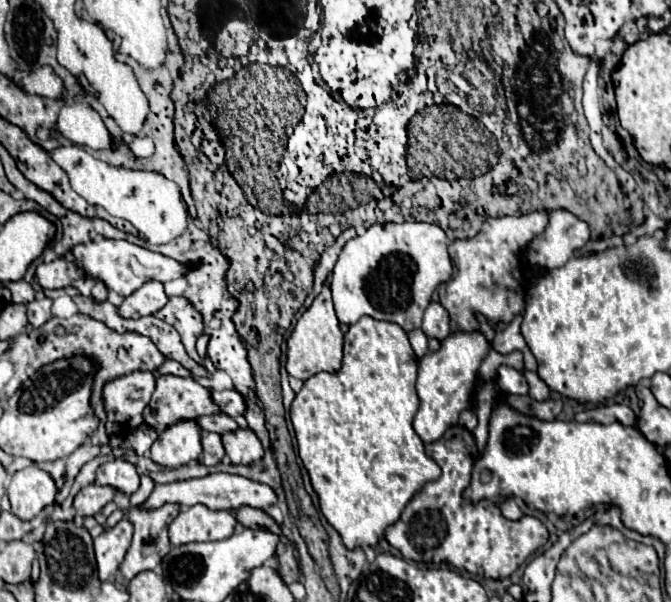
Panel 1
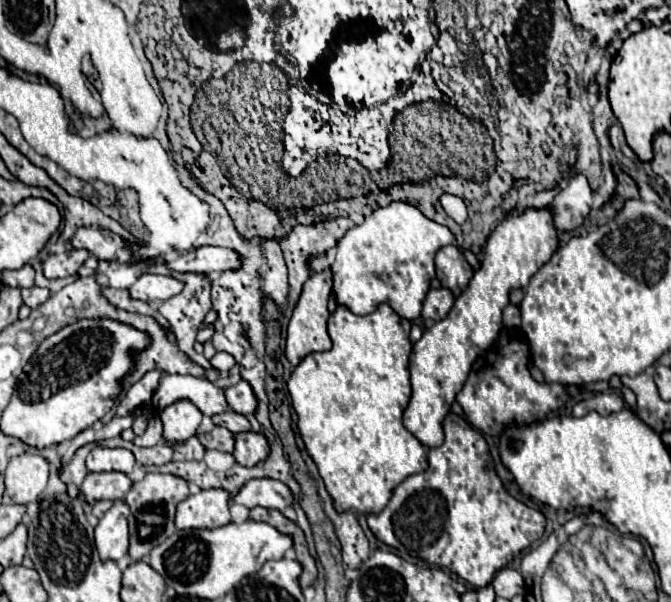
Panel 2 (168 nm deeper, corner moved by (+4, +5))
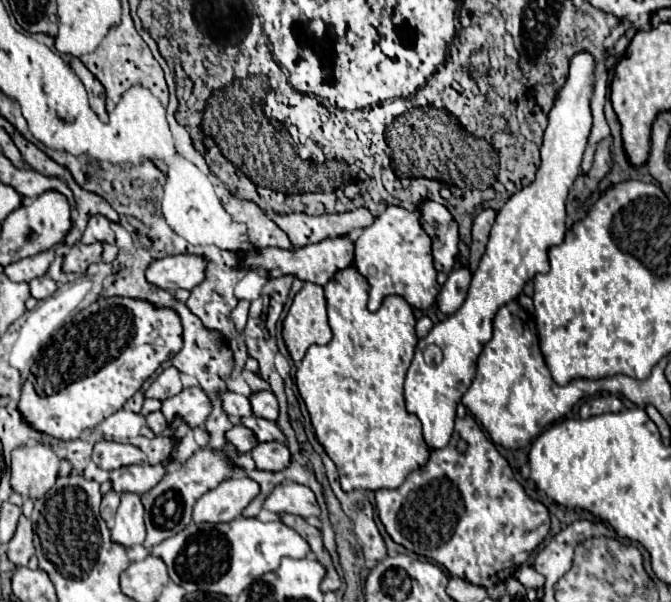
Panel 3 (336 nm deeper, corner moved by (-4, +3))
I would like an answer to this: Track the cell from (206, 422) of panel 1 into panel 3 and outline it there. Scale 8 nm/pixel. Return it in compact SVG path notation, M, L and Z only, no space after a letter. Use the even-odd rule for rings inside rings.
M248 416L248 418L240 418L240 424L254 430L258 442L284 442L284 434L280 432L280 428L276 426L276 422L264 420L264 418L256 418L256 416Z

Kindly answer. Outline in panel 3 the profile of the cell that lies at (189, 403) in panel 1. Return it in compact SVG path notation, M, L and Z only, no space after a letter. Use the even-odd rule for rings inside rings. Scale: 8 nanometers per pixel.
M218 392L218 398L222 402L222 410L230 418L242 418L242 416L250 416L252 414L252 406L250 406L248 398L242 396L242 394L236 394L236 392Z

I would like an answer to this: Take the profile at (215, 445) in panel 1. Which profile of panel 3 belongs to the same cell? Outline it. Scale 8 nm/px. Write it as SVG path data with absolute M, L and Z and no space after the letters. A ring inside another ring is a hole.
M234 424L234 426L226 432L226 442L232 444L240 454L250 452L250 450L258 444L258 440L256 440L256 436L252 434L252 430L244 428L242 424Z

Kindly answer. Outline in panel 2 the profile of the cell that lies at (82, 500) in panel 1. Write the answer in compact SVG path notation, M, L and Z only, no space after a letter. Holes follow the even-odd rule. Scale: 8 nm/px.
M90 472L80 488L88 504L94 504L98 500L120 500L130 490L132 480L124 472Z

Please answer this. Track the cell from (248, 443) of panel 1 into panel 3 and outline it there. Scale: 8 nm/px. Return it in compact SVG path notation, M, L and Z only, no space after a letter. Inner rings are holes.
M260 442L258 446L254 446L250 456L254 458L258 470L270 472L278 472L290 462L290 452L282 442Z

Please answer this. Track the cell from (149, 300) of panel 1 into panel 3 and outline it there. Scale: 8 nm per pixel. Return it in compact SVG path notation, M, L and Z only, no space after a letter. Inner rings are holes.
M166 256L164 260L152 262L152 266L146 270L146 280L166 292L174 292L178 288L192 290L204 280L206 260L200 256Z

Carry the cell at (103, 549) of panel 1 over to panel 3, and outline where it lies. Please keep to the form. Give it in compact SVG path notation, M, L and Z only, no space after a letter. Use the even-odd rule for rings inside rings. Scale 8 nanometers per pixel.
M126 492L122 494L122 502L116 512L114 528L110 530L112 542L122 544L124 548L132 548L144 542L144 508L138 494Z

